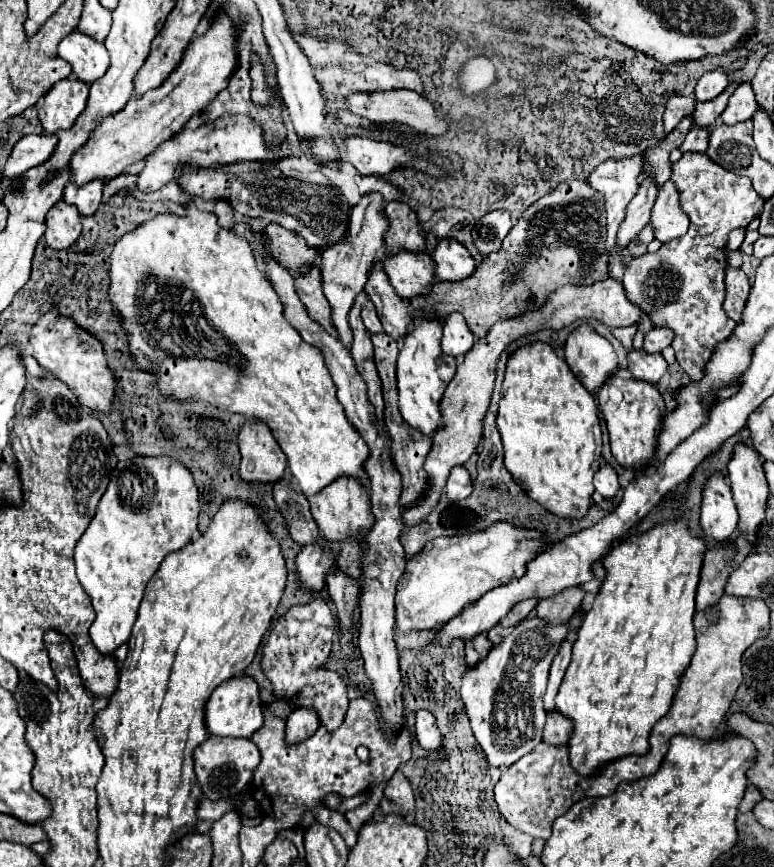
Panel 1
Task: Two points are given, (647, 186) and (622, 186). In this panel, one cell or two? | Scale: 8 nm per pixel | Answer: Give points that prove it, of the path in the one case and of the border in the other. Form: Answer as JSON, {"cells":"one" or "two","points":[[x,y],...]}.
{"cells":"two","points":[[627,248],[619,248],[619,245],[617,244],[617,234],[620,225],[626,218],[628,205],[638,192],[639,182],[641,174],[643,172]]}

